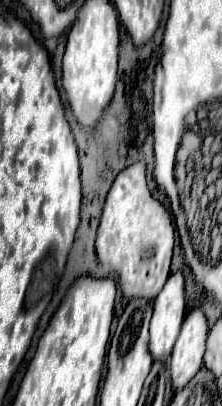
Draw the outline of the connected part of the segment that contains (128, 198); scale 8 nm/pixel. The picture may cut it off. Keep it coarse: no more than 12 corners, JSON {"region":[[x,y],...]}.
{"region":[[120,171],[96,235],[124,297],[152,301],[168,279],[174,229],[146,185]]}

